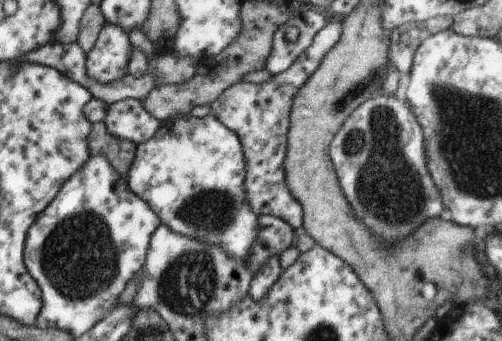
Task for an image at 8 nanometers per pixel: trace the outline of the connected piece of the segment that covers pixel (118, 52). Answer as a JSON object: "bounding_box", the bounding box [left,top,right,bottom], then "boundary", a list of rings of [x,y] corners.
{"bounding_box":[85,23,131,84],"boundary":[[[105,23],[98,38],[85,54],[86,72],[92,80],[108,84],[127,74],[131,45],[127,33],[118,24]]]}

